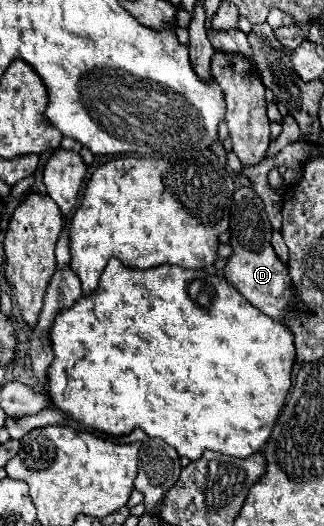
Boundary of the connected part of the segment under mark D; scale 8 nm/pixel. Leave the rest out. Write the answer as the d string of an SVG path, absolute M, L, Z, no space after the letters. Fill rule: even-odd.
M240 186L234 192L234 206L232 206L232 218L230 218L232 256L226 262L224 278L252 306L262 310L266 316L280 320L284 308L294 300L294 296L292 296L292 286L290 286L286 264L278 260L270 244L270 236L272 236L272 224L264 212L262 198L250 186Z

